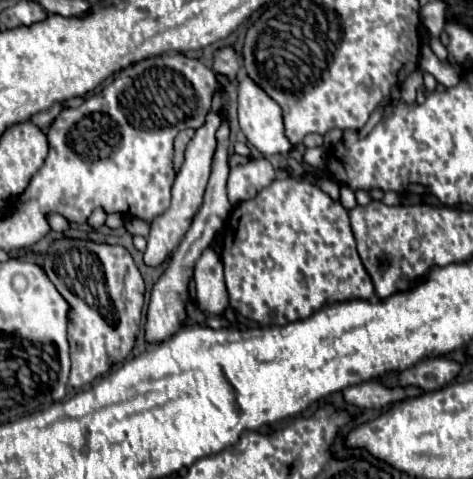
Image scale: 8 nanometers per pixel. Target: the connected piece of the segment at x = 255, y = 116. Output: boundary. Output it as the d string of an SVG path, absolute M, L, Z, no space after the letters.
M248 76L242 78L238 86L238 120L244 136L248 138L248 144L254 146L264 156L288 154L294 150L294 144L284 134L284 120L280 106L260 86L254 86L254 82L250 82Z

